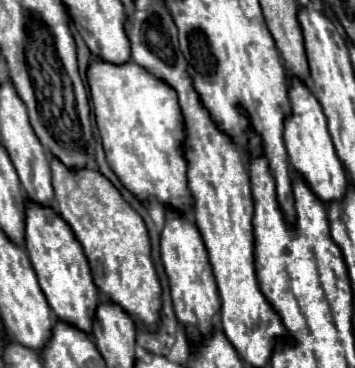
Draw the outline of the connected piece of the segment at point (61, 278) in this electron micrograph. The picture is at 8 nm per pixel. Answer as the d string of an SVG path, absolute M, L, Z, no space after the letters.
M30 204L26 210L26 250L36 270L40 288L56 318L66 318L66 322L74 322L78 330L86 330L86 334L92 334L100 294L92 282L90 266L82 252L82 246L74 238L70 226L52 208Z

